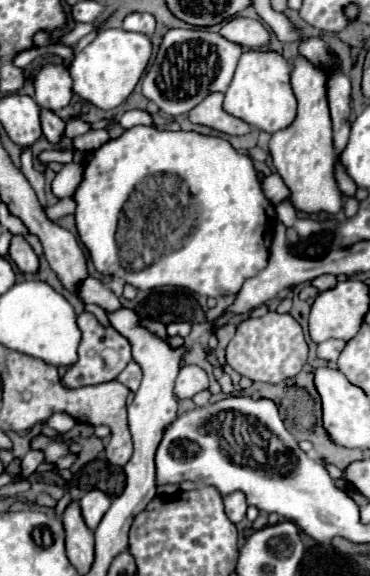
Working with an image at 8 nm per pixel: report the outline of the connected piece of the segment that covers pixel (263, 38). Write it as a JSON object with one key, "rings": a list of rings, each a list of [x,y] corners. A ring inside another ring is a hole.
{"rings":[[[234,18],[226,24],[222,24],[222,30],[220,34],[246,48],[246,50],[262,50],[262,48],[268,48],[270,44],[270,32],[258,22],[258,20],[250,20],[250,18]]]}

